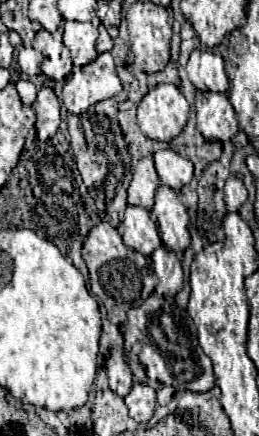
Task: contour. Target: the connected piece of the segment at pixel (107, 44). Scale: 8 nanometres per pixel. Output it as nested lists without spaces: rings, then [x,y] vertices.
[[[102,25],[98,27],[98,31],[100,31],[100,35],[98,35],[98,41],[96,41],[96,51],[98,51],[98,53],[110,51],[110,49],[112,49],[112,45],[114,45],[112,37],[108,35],[108,31],[106,31]]]

